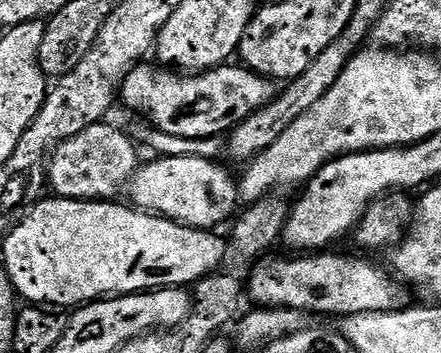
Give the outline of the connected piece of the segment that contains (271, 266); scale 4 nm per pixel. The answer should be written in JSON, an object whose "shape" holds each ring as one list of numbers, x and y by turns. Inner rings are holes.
{"shape":[[303,254,295,258,299,260,260,260,249,277,250,299,252,296,259,303,256,305,267,310,324,312,338,318,370,312,402,312,412,303,407,293,410,291,390,271,382,272,377,265,363,260,327,255,331,254]]}

